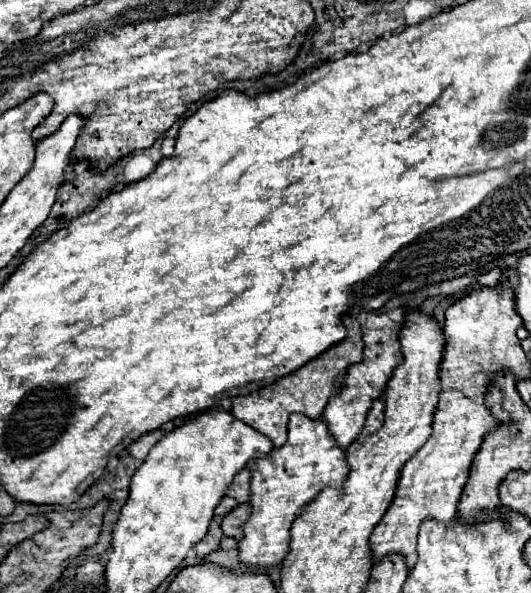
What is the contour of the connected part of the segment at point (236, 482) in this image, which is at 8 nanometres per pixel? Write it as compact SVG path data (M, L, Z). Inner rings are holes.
M247 469L239 471L239 473L235 475L235 479L233 479L233 483L229 485L229 489L227 489L227 495L229 495L229 497L233 497L233 499L237 499L239 503L245 503L245 501L249 501L249 495L251 495L249 481L251 481L251 473L249 473Z

